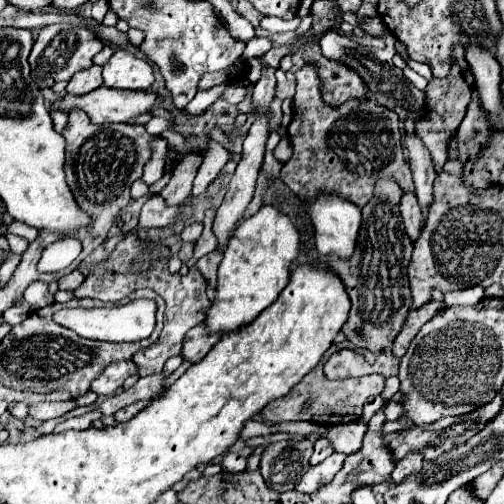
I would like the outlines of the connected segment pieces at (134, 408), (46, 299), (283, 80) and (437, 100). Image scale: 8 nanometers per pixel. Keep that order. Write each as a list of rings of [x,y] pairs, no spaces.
[[[136,401],[136,403],[132,403],[132,405],[128,405],[128,407],[120,409],[120,411],[116,411],[116,413],[114,413],[114,419],[116,419],[118,423],[120,423],[120,421],[128,421],[128,419],[132,419],[144,405],[146,405],[146,401]]]
[[[42,281],[32,283],[26,291],[24,291],[24,299],[30,303],[30,307],[36,311],[48,303],[54,303],[54,295],[48,291],[48,285]]]
[[[276,69],[276,97],[278,99],[294,99],[294,91],[296,91],[296,81],[290,81],[282,69]]]
[[[456,49],[456,65],[452,67],[452,73],[444,79],[432,79],[428,83],[428,87],[424,91],[424,93],[428,93],[428,117],[424,117],[424,121],[416,123],[416,135],[424,141],[426,149],[430,151],[436,173],[440,173],[442,165],[448,161],[448,133],[454,133],[458,129],[460,121],[464,119],[466,107],[472,99],[472,91],[474,91],[472,71],[470,71],[466,59],[460,61],[460,49]]]

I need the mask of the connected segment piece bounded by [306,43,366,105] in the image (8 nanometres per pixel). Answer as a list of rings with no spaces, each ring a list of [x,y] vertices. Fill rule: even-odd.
[[[312,43],[306,51],[306,61],[316,61],[320,65],[320,77],[324,81],[324,99],[330,105],[340,105],[348,97],[364,97],[366,85],[360,81],[352,69],[346,65],[336,65],[336,61],[328,61],[322,53],[318,43]]]

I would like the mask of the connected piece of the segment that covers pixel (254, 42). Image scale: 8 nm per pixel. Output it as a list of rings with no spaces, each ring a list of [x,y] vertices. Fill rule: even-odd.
[[[255,36],[246,43],[242,59],[245,61],[252,57],[260,56],[268,52],[271,48],[272,42],[268,38]]]

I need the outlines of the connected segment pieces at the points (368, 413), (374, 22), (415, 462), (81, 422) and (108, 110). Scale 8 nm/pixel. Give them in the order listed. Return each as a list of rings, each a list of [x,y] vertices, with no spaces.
[[[370,397],[368,401],[366,401],[366,405],[364,405],[364,413],[362,413],[362,421],[370,421],[372,419],[372,415],[380,409],[384,405],[384,401],[382,401],[382,397]]]
[[[376,17],[376,19],[370,19],[368,23],[362,23],[360,27],[362,27],[366,33],[374,35],[374,37],[382,37],[382,35],[384,35],[384,31],[386,31],[384,23],[380,21],[380,17]]]
[[[410,453],[408,457],[404,457],[404,459],[400,459],[396,463],[396,467],[392,471],[392,481],[398,485],[398,483],[406,481],[410,475],[420,473],[420,469],[422,469],[422,457],[420,457],[420,453]]]
[[[95,410],[89,413],[86,413],[80,417],[74,417],[68,419],[60,424],[58,424],[55,429],[54,433],[60,433],[67,430],[84,430],[91,426],[92,422],[95,420],[100,419],[103,414],[100,411]]]
[[[100,87],[84,97],[66,95],[62,101],[54,103],[56,109],[70,111],[72,107],[84,109],[92,123],[128,123],[144,113],[148,113],[160,95],[156,91],[130,91],[130,89],[108,89]]]

